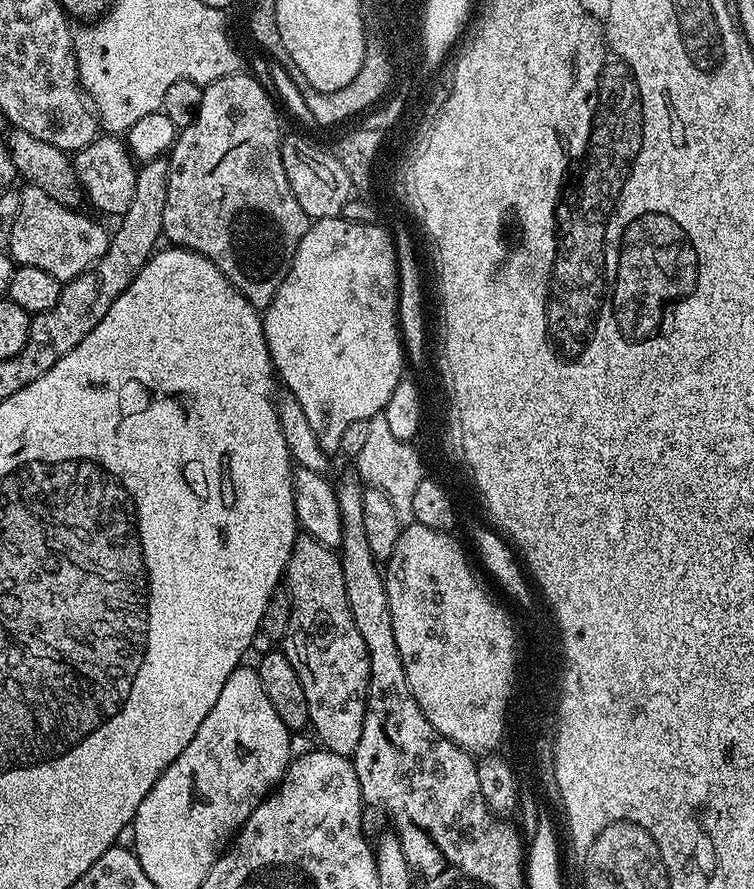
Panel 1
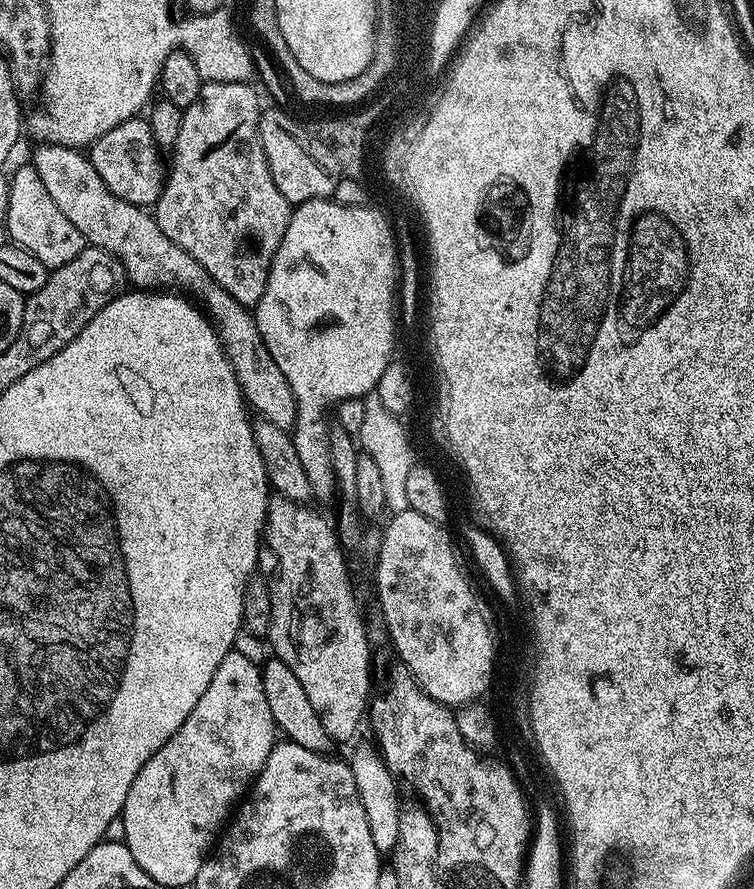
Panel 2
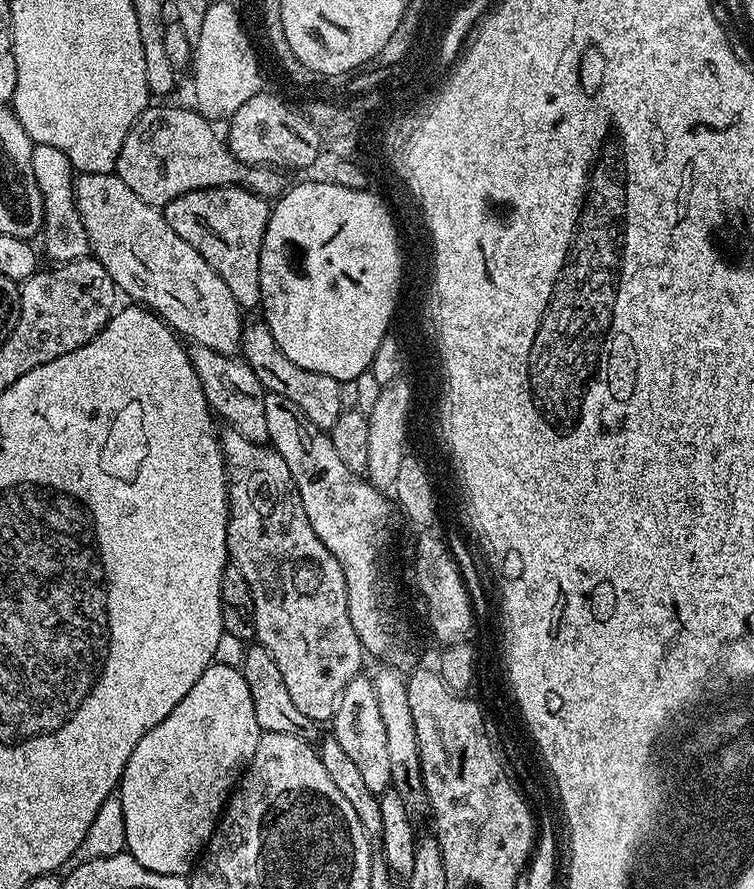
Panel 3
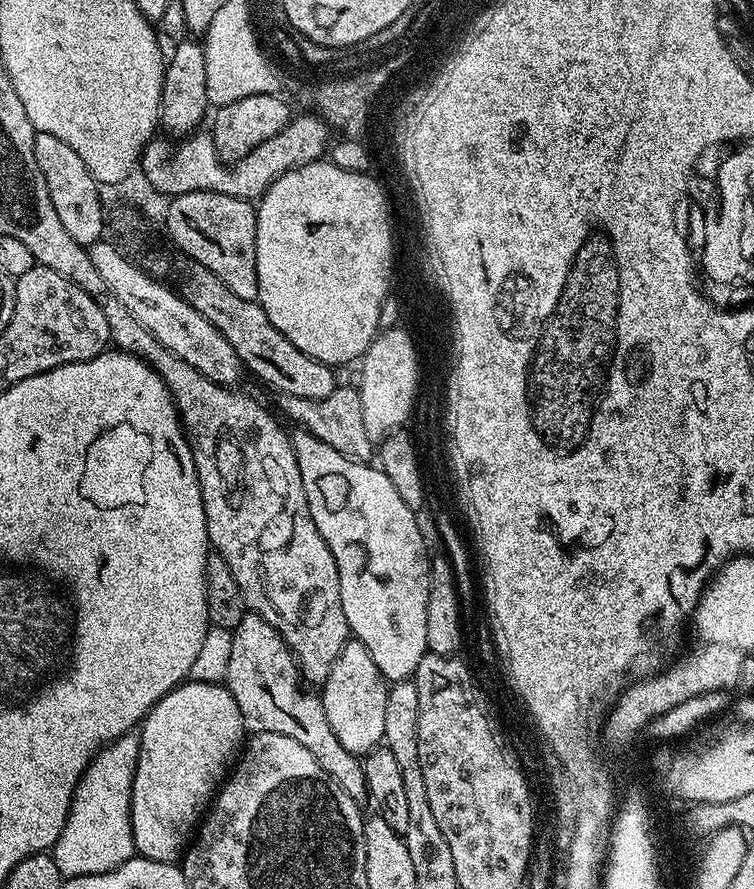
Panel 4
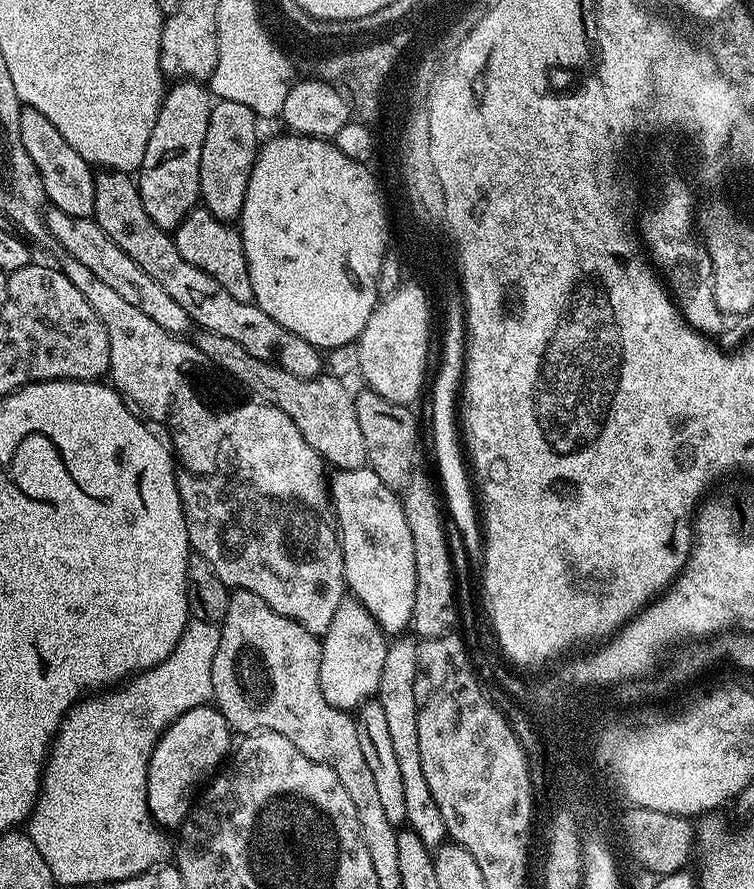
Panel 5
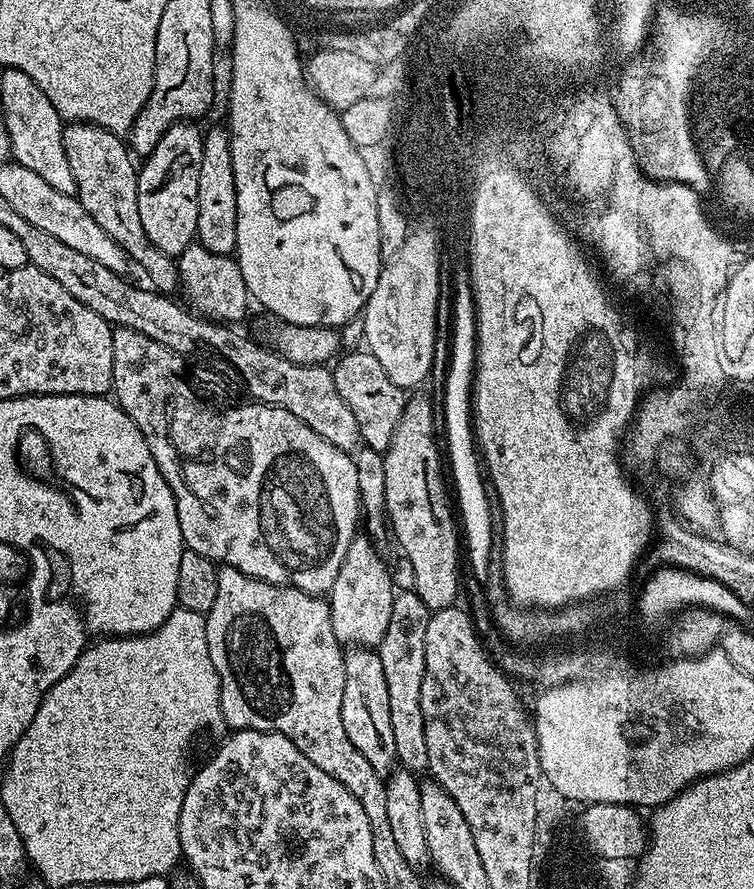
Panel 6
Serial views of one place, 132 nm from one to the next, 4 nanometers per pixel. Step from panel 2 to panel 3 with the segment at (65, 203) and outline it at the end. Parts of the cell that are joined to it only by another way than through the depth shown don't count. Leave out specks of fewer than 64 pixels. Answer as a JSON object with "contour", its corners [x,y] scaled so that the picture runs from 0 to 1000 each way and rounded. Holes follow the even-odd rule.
{"contour":[[[109,193],[99,205],[101,231],[109,254],[114,254],[121,287],[141,299],[141,308],[146,308],[155,325],[175,336],[171,339],[206,351],[245,384],[312,402],[318,396],[326,360],[318,357],[318,341],[305,331],[300,317],[284,308],[273,290],[252,272],[236,268],[216,237],[188,227],[159,198]]]}

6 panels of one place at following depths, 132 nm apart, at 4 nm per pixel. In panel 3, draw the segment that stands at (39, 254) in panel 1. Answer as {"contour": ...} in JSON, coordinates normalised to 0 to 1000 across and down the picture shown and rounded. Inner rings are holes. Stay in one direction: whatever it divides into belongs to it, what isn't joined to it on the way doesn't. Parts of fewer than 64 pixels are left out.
{"contour":[[[44,162],[40,187],[45,187],[45,205],[50,205],[50,214],[56,218],[56,271],[58,270],[60,286],[69,291],[70,298],[107,292],[118,287],[119,280],[114,268],[114,254],[109,254],[109,245],[101,231],[101,205],[93,178],[88,178],[88,173],[82,173],[82,169],[76,169],[72,164]]]}

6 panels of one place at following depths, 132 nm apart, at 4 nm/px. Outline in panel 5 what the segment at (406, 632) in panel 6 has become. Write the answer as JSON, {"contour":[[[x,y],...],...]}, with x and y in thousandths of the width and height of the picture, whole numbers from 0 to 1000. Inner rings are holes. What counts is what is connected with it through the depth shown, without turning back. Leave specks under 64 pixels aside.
{"contour":[[[540,715],[524,717],[515,726],[511,748],[507,751],[501,786],[512,803],[517,831],[523,848],[528,852],[528,863],[533,871],[536,895],[538,898],[538,927],[545,936],[554,938],[569,956],[577,956],[590,948],[594,935],[586,925],[586,911],[565,884],[565,871],[560,871],[560,847],[554,844],[554,794],[549,790],[549,765],[553,763],[553,721]]]}

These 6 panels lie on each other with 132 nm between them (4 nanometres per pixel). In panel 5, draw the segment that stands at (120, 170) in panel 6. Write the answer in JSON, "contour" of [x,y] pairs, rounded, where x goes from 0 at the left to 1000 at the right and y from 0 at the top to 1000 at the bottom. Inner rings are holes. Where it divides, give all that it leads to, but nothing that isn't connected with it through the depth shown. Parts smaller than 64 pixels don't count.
{"contour":[[[138,191],[127,198],[122,243],[143,267],[172,286],[172,290],[178,290],[178,295],[183,295],[183,299],[188,299],[188,304],[194,304],[194,308],[199,308],[199,313],[204,313],[204,317],[210,317],[241,349],[247,349],[251,361],[261,370],[294,376],[294,380],[316,385],[326,398],[337,398],[337,403],[347,403],[347,407],[367,409],[374,416],[385,416],[385,421],[395,421],[395,425],[426,422],[426,393],[406,385],[406,380],[395,380],[395,376],[369,367],[369,362],[363,362],[363,358],[338,340],[316,340],[316,335],[289,322],[273,304],[252,299],[252,295],[236,286],[232,269],[194,241],[182,204],[171,195]]]}

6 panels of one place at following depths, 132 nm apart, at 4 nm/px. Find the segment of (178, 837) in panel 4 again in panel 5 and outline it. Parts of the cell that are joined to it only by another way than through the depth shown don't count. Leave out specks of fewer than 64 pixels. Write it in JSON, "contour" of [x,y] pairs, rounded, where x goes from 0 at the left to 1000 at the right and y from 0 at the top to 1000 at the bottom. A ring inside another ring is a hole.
{"contour":[[[285,794],[247,799],[215,825],[199,848],[194,875],[196,910],[214,931],[237,933],[249,919],[273,875],[280,874],[298,858],[309,837],[310,825],[292,798]]]}

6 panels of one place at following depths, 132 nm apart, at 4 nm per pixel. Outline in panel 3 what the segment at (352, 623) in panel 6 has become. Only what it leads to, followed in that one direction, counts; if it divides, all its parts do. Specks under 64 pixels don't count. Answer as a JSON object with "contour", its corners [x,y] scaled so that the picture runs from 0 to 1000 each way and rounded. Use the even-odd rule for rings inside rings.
{"contour":[[[487,759],[472,760],[459,772],[459,776],[454,776],[438,818],[439,827],[444,828],[454,844],[459,844],[460,850],[469,853],[471,862],[479,868],[485,884],[491,884],[491,889],[500,893],[516,890],[520,872],[517,847],[512,844],[512,817],[507,812],[507,802],[501,800],[496,772]]]}

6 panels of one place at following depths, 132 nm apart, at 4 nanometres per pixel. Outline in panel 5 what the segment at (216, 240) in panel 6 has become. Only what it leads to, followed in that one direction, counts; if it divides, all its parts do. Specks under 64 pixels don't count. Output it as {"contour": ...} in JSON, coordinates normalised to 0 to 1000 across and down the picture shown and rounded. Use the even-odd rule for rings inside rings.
{"contour":[[[288,111],[281,118],[273,156],[268,159],[264,228],[279,241],[284,241],[284,245],[317,249],[321,232],[326,227],[326,209],[332,205],[342,170],[340,139],[342,132],[320,115]]]}

